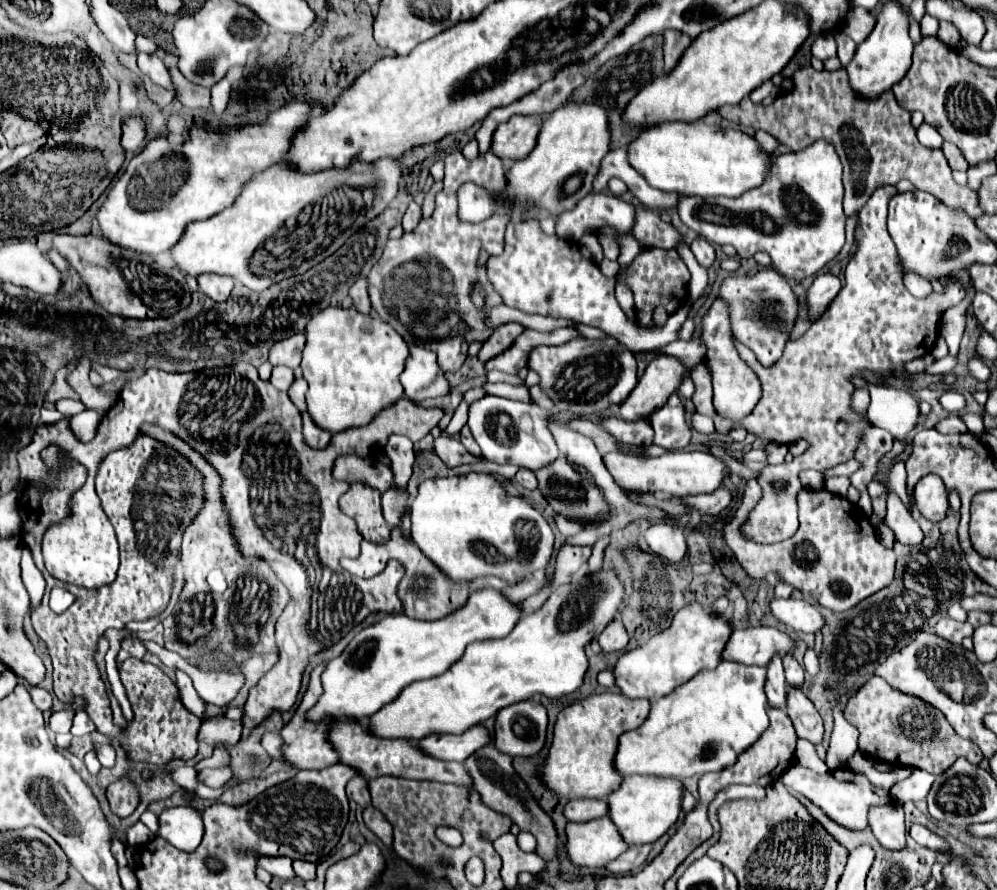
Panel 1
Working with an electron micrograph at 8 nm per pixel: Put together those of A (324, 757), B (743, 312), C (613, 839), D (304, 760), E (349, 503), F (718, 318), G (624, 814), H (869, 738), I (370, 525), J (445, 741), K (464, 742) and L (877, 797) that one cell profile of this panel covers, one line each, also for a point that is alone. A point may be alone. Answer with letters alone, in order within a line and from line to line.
A D
B
C
E I
F
G
H
J K
L

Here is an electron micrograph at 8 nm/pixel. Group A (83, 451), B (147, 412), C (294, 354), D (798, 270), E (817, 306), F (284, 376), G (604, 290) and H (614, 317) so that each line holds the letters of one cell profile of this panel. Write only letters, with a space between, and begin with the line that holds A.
A B
C
D
E
F
G H

